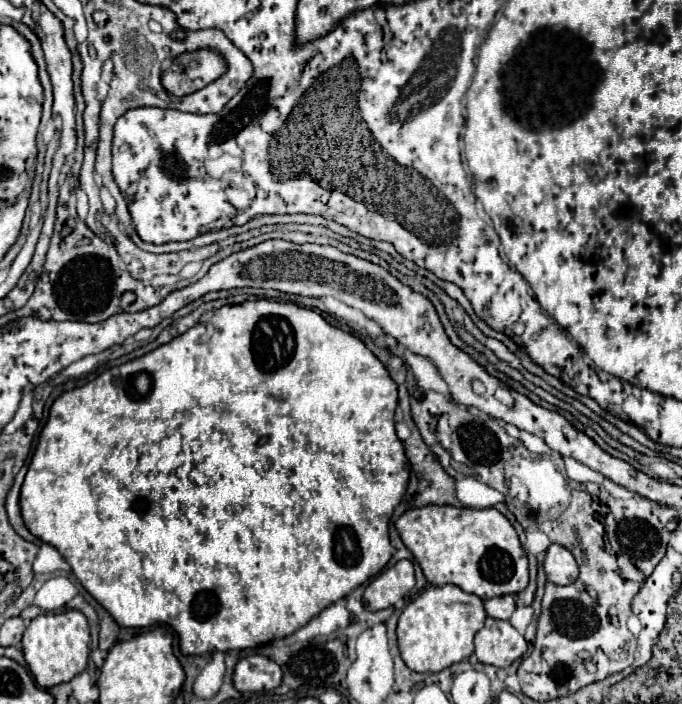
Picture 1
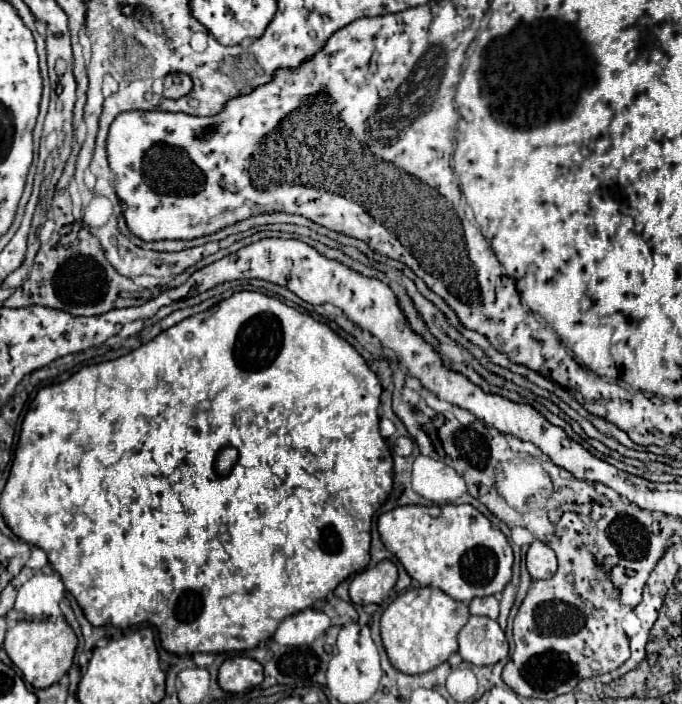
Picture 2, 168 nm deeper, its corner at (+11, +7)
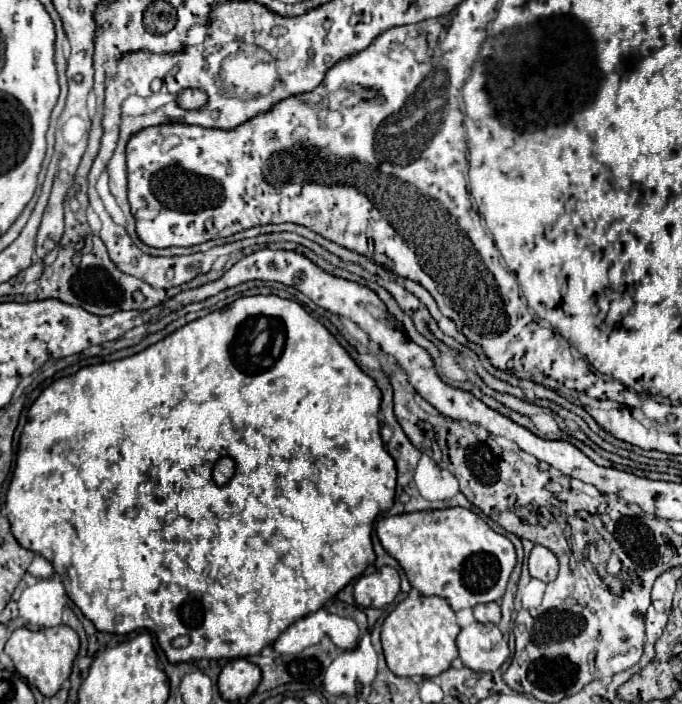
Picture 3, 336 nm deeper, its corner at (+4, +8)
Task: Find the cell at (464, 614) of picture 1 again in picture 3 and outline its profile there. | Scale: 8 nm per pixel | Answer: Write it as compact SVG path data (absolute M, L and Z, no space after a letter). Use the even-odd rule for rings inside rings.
M442 596L404 598L382 624L382 648L388 668L396 676L438 676L458 658L456 636L460 632L456 612Z

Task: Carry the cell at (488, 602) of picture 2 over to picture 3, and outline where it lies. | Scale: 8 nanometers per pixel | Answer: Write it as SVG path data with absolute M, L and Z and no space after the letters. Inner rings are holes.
M488 602L488 604L478 604L474 606L474 618L478 622L492 622L492 624L498 624L500 622L500 606L496 602Z

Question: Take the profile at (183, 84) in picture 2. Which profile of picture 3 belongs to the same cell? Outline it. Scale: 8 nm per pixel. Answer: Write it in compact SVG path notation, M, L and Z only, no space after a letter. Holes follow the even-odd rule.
M186 88L186 90L180 92L180 96L178 96L178 104L180 104L180 108L184 108L184 110L196 110L196 108L204 106L206 100L208 100L206 92L204 92L204 90L198 90L198 88Z

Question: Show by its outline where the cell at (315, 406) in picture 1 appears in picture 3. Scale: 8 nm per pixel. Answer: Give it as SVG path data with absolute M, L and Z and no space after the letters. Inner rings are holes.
M274 294L268 296L242 296L238 300L234 300L232 304L228 304L222 310L210 312L182 328L178 328L176 332L168 334L164 340L148 346L146 350L130 356L130 358L122 358L122 360L114 360L114 362L104 362L98 366L86 366L82 370L78 370L72 376L64 376L56 382L52 382L40 396L38 400L32 404L30 412L28 412L28 422L22 430L20 436L20 444L18 444L18 456L16 456L16 468L14 468L14 476L6 494L6 518L10 522L12 534L14 538L28 550L44 556L52 566L54 572L58 572L62 576L64 588L70 596L70 600L74 600L74 604L82 610L82 614L94 622L94 626L102 632L114 632L114 634L130 634L134 630L148 630L152 634L156 634L162 650L166 652L170 662L190 662L190 660L220 660L220 658L238 658L238 656L252 656L258 654L264 646L274 644L274 640L280 636L280 632L284 632L284 628L288 628L292 622L296 622L298 618L316 612L318 608L322 608L326 604L326 600L330 600L332 596L336 596L350 580L358 578L370 564L374 564L376 554L372 550L372 528L376 522L376 516L382 510L392 508L394 502L394 492L396 492L396 464L392 460L392 456L386 452L384 442L380 438L380 422L378 422L378 412L380 412L380 402L382 402L382 392L380 388L376 388L376 382L362 372L362 368L352 360L352 356L340 346L340 342L316 320L312 318L298 302L288 300L288 298L280 298ZM222 456L230 456L236 460L236 474L234 478L226 484L226 486L216 486L212 480L212 468L216 464L216 460L220 460ZM188 634L190 636L190 644L186 648L174 648L172 640L176 636Z

